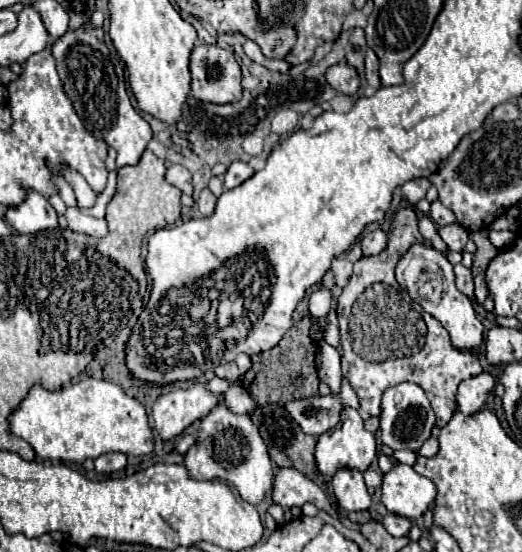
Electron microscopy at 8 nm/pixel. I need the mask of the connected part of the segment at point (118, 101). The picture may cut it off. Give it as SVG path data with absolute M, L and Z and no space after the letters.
M89 25L81 27L81 31L67 31L55 45L53 55L57 59L57 71L61 75L65 93L73 101L75 111L81 115L85 129L109 143L117 151L116 169L108 174L105 190L98 195L95 206L81 209L83 213L97 218L105 217L106 208L115 193L117 171L125 165L137 165L147 143L151 141L149 123L133 109L127 89L125 89L125 73L123 61L115 51L105 45L101 29L89 29Z

